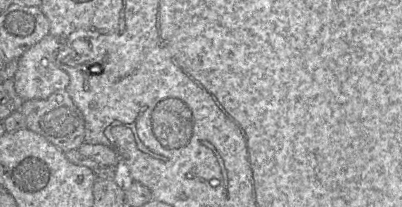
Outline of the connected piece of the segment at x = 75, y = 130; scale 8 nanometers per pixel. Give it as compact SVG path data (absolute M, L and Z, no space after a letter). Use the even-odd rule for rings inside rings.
M66 89L52 93L46 99L30 99L23 102L21 111L26 119L26 128L42 135L64 153L78 149L85 142L85 119Z

